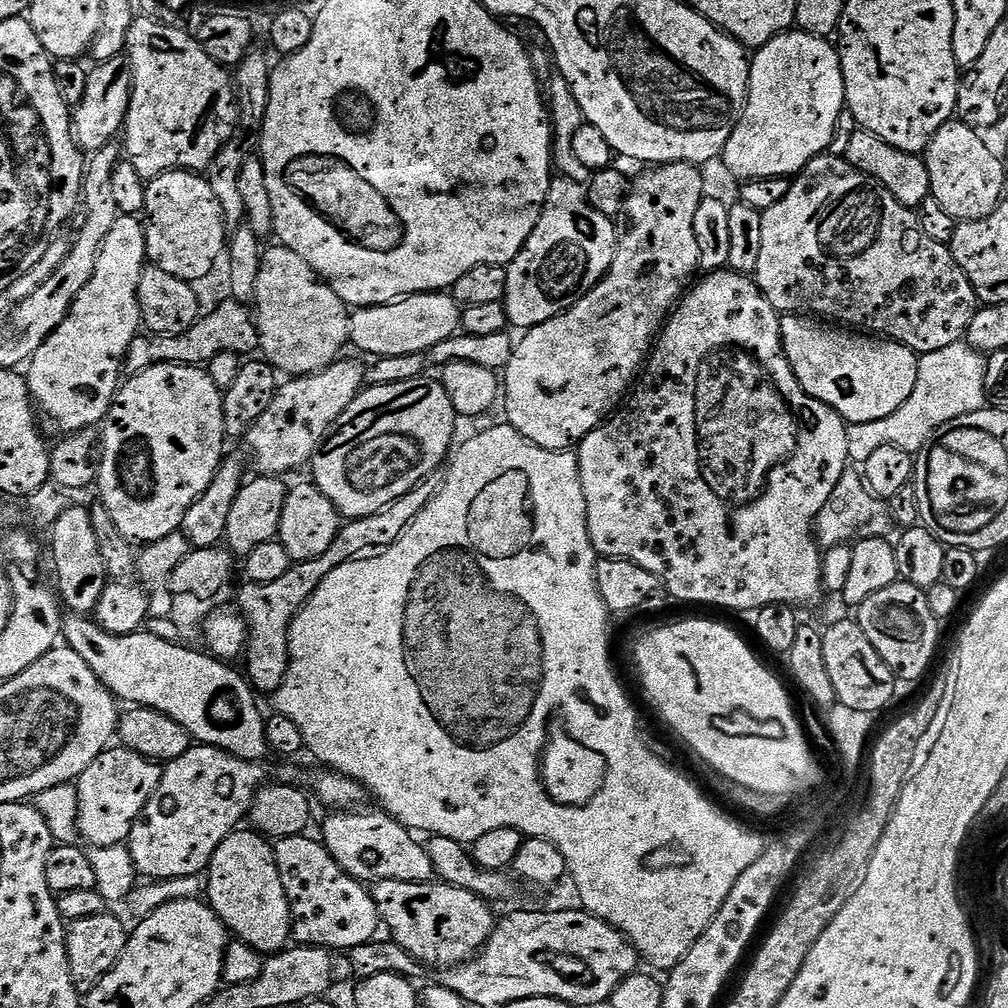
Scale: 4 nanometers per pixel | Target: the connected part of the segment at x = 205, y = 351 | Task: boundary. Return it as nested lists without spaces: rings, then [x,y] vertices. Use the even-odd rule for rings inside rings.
[[[231,298],[220,303],[212,312],[208,311],[196,321],[194,327],[183,335],[150,339],[138,336],[128,351],[125,369],[131,375],[137,375],[152,367],[155,363],[175,363],[201,367],[207,365],[219,353],[233,352],[239,356],[248,356],[259,349],[260,334],[249,307]]]

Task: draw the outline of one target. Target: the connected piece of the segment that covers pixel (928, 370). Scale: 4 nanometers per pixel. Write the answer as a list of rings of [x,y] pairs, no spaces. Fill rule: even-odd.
[[[965,341],[925,352],[920,356],[918,379],[910,398],[886,419],[876,422],[851,424],[847,430],[847,454],[851,463],[862,466],[880,446],[896,446],[918,454],[939,433],[941,426],[954,418],[980,412],[987,405],[985,370],[987,359],[983,353]]]

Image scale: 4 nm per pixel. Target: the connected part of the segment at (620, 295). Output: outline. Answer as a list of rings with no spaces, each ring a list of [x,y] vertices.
[[[661,164],[644,170],[636,181],[633,179],[622,213],[628,225],[619,233],[612,269],[575,306],[553,320],[527,329],[513,347],[510,362],[502,369],[502,408],[504,404],[507,423],[530,442],[551,452],[575,449],[629,395],[660,329],[685,295],[688,279],[700,268],[698,242],[694,239],[694,214],[706,196],[700,172],[703,171],[695,164]]]

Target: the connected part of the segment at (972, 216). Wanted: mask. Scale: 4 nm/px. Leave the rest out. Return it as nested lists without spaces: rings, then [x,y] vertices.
[[[959,118],[944,124],[923,153],[930,174],[930,195],[938,198],[942,210],[958,222],[981,220],[1002,202],[1004,164],[991,147],[982,142],[980,132]]]

